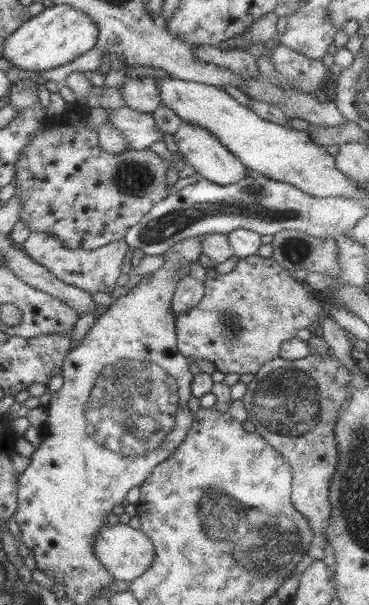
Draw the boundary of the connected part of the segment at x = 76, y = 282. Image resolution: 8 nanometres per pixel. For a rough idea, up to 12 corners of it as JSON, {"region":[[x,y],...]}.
{"region":[[30,232],[22,249],[57,280],[85,292],[115,288],[131,262],[123,239],[63,248]]}

